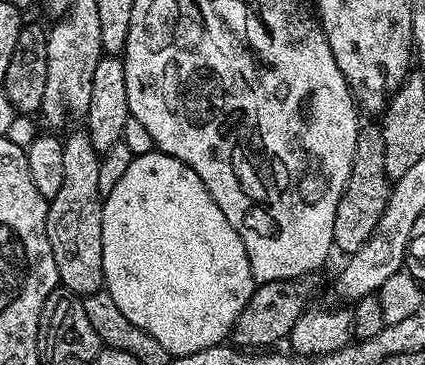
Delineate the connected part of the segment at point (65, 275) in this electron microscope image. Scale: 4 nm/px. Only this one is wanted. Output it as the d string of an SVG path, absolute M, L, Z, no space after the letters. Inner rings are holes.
M77 129L63 139L63 185L59 193L49 200L47 213L47 237L55 253L55 265L59 269L60 286L82 297L102 290L103 273L103 196L99 193L99 165L101 155L91 145L84 130Z

